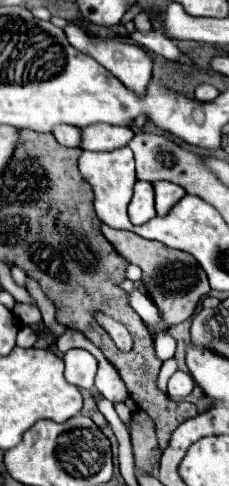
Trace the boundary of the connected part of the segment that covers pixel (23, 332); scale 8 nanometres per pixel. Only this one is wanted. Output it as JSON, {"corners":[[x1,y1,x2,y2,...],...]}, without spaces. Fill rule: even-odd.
{"corners":[[27,325,19,329,16,338,16,345,22,348,31,348,37,341,37,333]]}

